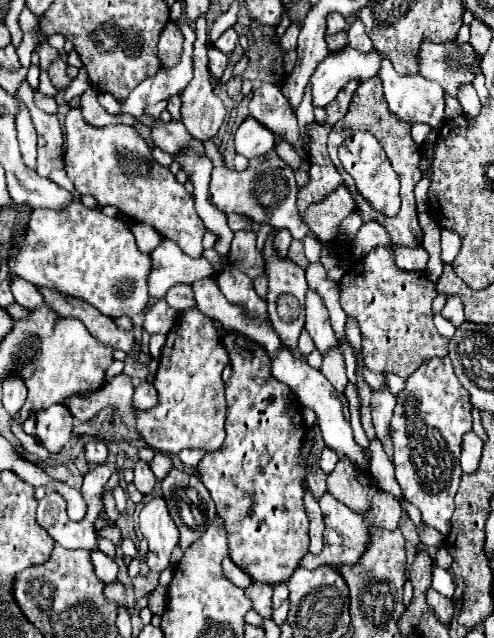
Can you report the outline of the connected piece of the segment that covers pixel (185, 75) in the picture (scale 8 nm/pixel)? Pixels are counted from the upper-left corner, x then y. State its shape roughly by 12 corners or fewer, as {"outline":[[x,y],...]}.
{"outline":[[186,22],[182,60],[118,100],[98,94],[110,114],[142,116],[144,106],[180,94],[192,80],[196,34]]}

